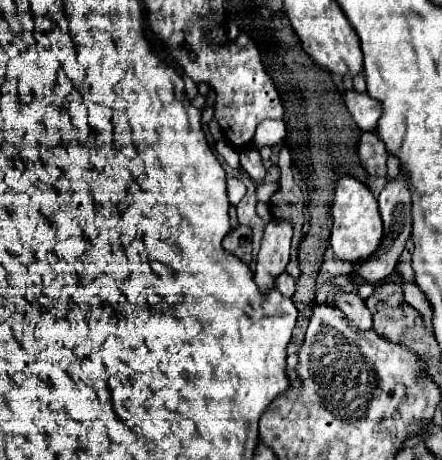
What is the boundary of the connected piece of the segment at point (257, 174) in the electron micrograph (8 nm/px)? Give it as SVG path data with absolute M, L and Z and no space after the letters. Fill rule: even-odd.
M242 151L242 159L240 159L240 167L254 179L254 181L262 181L266 175L264 169L264 161L260 157L258 151Z

